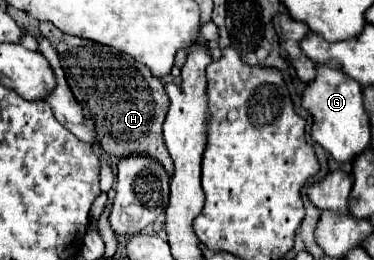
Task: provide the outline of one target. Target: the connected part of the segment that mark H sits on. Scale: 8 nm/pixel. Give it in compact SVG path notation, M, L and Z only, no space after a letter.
M39 23L39 31L57 47L67 83L85 117L95 121L95 133L105 153L115 159L147 153L161 161L165 171L173 175L173 161L165 149L161 131L169 109L169 97L163 83L153 77L145 65L113 47L65 35L53 23Z

